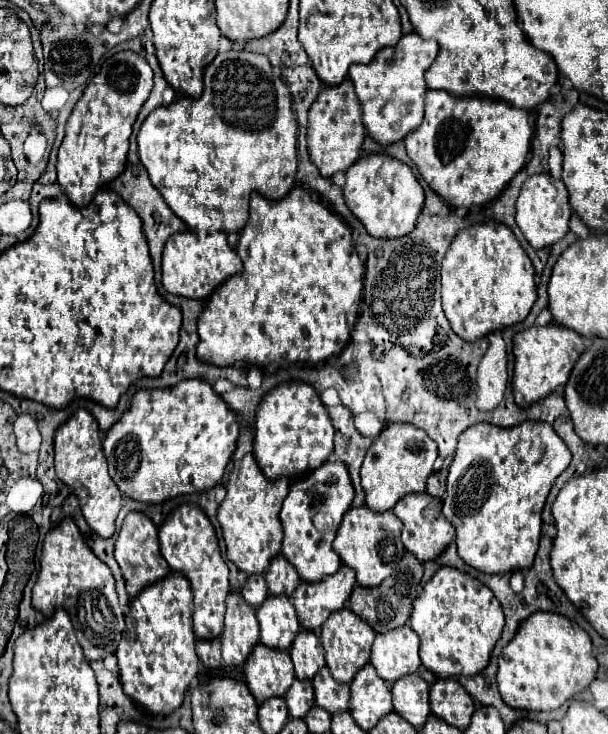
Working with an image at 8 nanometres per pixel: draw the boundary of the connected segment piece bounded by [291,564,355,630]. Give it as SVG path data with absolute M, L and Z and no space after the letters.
M345 564L319 582L301 580L291 596L301 626L307 630L319 630L331 612L345 608L353 586L355 572Z

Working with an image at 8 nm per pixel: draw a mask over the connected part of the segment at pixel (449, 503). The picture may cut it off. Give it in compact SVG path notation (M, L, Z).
M527 420L511 428L499 428L487 422L477 422L461 432L457 454L449 466L447 492L443 496L443 516L455 526L461 558L485 572L485 574L509 574L515 570L525 570L533 564L541 538L541 510L545 506L547 494L553 482L571 464L571 452L557 438L555 430L547 422Z

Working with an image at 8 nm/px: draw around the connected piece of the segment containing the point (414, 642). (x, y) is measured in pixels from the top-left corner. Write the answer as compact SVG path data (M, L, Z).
M407 624L393 632L377 634L371 650L371 664L387 682L395 682L401 676L417 672L421 666L419 636Z

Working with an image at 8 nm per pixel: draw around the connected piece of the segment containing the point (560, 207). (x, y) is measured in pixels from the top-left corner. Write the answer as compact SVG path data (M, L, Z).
M535 174L523 184L521 194L517 198L515 220L523 236L535 250L547 248L557 240L561 240L569 230L569 216L571 216L571 206L563 180L553 178L551 174Z

